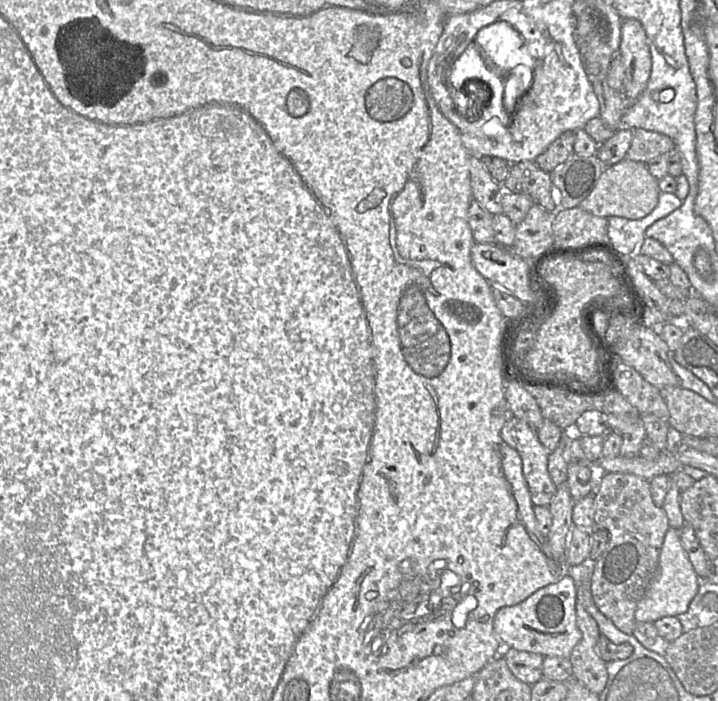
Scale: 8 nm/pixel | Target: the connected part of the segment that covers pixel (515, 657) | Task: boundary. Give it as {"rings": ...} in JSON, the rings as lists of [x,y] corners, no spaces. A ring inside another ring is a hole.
{"rings":[[[510,648],[502,657],[512,674],[520,681],[533,685],[542,679],[542,664],[545,656]]]}

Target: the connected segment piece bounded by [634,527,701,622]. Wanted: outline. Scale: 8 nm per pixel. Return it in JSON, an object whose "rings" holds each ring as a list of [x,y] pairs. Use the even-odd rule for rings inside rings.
{"rings":[[[670,527],[664,536],[655,574],[635,610],[635,621],[655,622],[665,616],[686,612],[698,591],[700,580],[681,544],[680,530]]]}

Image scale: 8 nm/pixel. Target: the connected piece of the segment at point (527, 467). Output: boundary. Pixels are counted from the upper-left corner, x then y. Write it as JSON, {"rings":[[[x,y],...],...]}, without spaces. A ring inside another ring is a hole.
{"rings":[[[517,417],[508,420],[501,429],[501,438],[517,450],[522,459],[522,470],[534,506],[547,506],[557,486],[548,472],[550,452],[538,438],[538,430]]]}

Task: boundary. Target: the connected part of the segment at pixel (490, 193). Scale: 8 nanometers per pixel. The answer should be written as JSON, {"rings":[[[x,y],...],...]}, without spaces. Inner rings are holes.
{"rings":[[[471,157],[469,171],[473,200],[481,204],[491,214],[502,214],[502,184],[496,182],[486,169],[482,158]]]}

